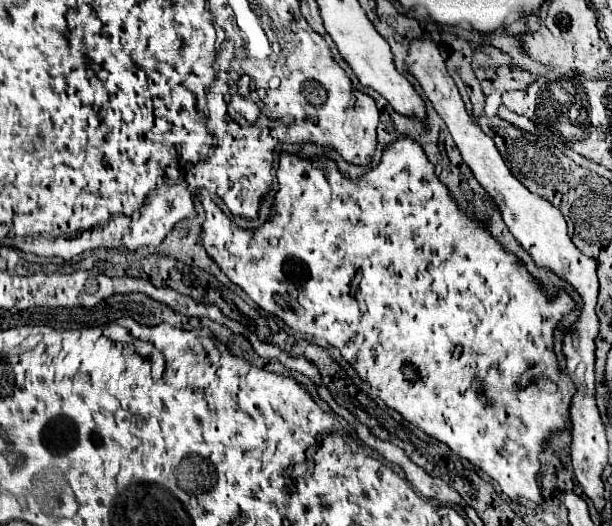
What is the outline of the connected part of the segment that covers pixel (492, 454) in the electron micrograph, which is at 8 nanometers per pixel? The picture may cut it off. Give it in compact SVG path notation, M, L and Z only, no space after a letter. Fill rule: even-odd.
M402 139L402 141L388 145L384 149L382 161L356 183L350 181L348 177L340 175L338 169L336 169L336 173L326 173L324 169L314 169L312 163L306 163L304 159L300 159L296 155L282 153L280 167L278 167L278 183L280 183L280 189L276 193L276 207L274 207L276 215L272 215L254 233L248 233L248 231L236 227L224 215L224 211L210 199L209 195L199 196L206 209L202 245L208 251L208 255L218 263L218 267L226 273L226 277L232 283L236 283L238 287L242 287L248 293L248 297L254 303L258 303L264 311L274 313L274 311L278 311L278 307L282 307L282 315L276 315L276 317L280 317L292 331L302 333L306 337L320 337L324 341L328 341L332 347L336 347L342 353L342 357L356 369L360 379L364 379L390 409L398 411L406 421L416 423L422 431L426 431L434 439L446 443L462 459L468 459L476 467L486 471L494 481L498 481L504 495L508 495L510 499L524 497L528 501L542 503L542 495L536 485L536 473L540 469L538 453L542 451L544 439L550 431L558 431L558 429L564 429L570 425L568 423L568 405L570 405L570 397L576 391L576 387L570 385L570 379L558 371L558 361L556 361L556 355L552 349L552 329L556 327L556 323L560 323L562 315L566 315L574 307L574 301L570 299L570 295L560 291L556 301L548 301L548 297L542 291L542 287L538 285L538 281L534 281L530 277L530 273L526 271L524 265L516 265L516 257L512 253L506 253L500 247L500 243L496 239L492 239L492 235L484 229L484 223L476 223L454 203L448 189L436 177L434 165L428 161L422 147L412 139ZM358 271L362 271L362 285L356 295L350 295L350 283ZM516 313L518 313L518 331L516 331L516 323L514 323ZM456 347L462 347L460 359L454 357ZM408 361L414 363L416 369L408 369L406 367ZM534 363L546 363L546 371L548 371L546 375L550 381L550 389L532 389L532 387L520 389L518 387L518 379L520 379L522 371L532 367Z

